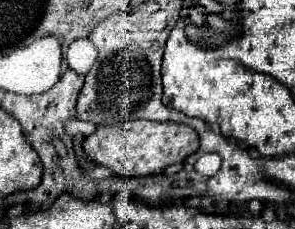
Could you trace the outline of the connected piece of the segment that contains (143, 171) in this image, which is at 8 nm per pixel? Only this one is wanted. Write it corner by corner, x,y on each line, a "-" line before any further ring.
133,120
115,126
97,126
97,130
83,142
85,154
99,166
109,168
123,178
161,174
167,166
183,162
187,156
199,150
199,136
185,124

